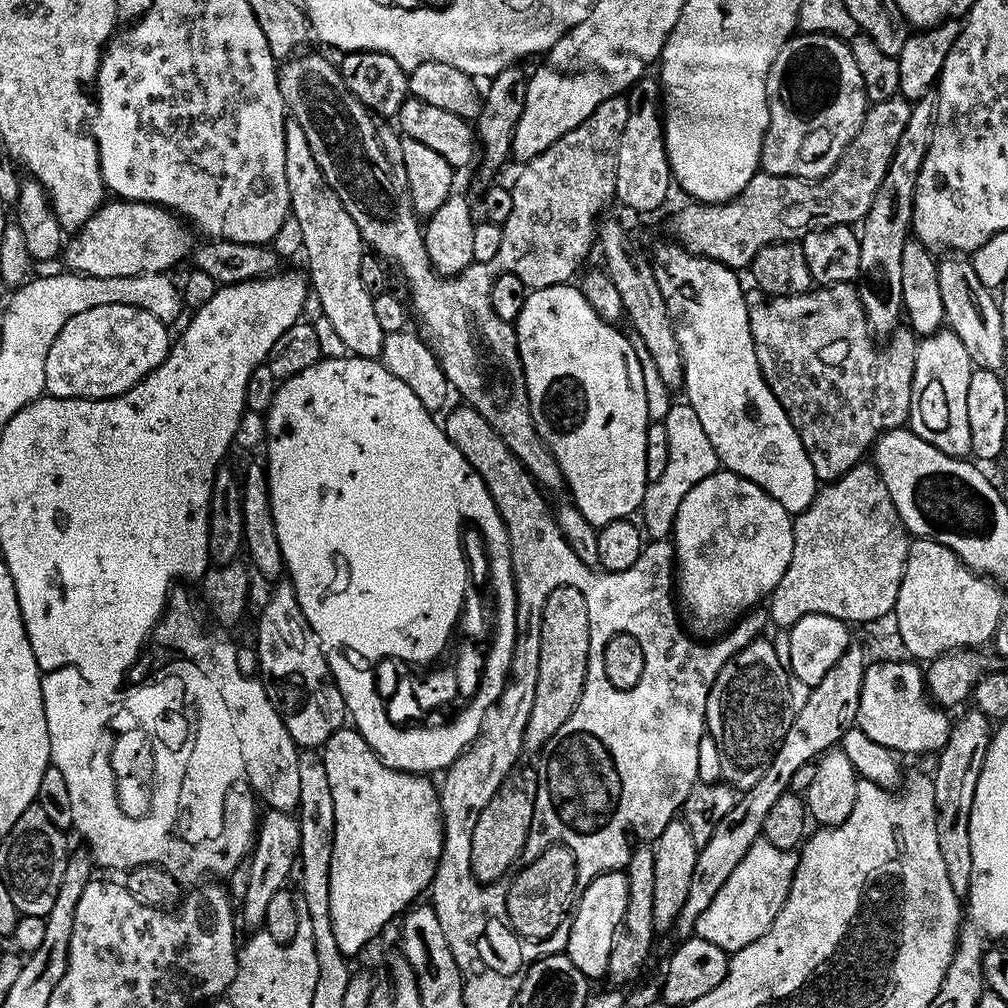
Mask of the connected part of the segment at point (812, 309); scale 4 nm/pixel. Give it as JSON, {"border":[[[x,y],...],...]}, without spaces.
{"border":[[[852,284],[824,286],[819,290],[806,292],[803,296],[774,296],[771,298],[762,291],[752,290],[747,293],[747,297],[748,313],[750,314],[750,330],[756,339],[758,362],[762,366],[762,374],[766,378],[768,385],[774,390],[778,402],[782,402],[786,414],[790,418],[790,422],[794,422],[794,430],[798,430],[798,434],[802,438],[802,446],[806,446],[806,454],[814,466],[817,481],[823,482],[825,485],[835,484],[836,481],[841,480],[846,473],[850,470],[854,470],[862,463],[865,457],[867,457],[864,455],[866,455],[867,452],[869,455],[869,453],[873,451],[874,445],[880,437],[885,436],[887,432],[899,432],[909,423],[912,415],[914,385],[918,380],[916,374],[917,337],[912,334],[907,334],[908,336],[903,336],[903,334],[897,335],[894,340],[896,345],[893,346],[892,353],[890,353],[889,356],[883,356],[883,354],[876,349],[878,340],[877,337],[873,336],[870,326],[868,325],[866,310],[860,301],[860,293]]]}

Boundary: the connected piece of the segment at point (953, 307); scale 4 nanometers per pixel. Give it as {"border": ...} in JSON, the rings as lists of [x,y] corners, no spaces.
{"border":[[[948,258],[945,264],[939,265],[938,271],[939,289],[942,292],[942,300],[949,329],[960,339],[966,352],[970,354],[973,365],[981,365],[982,352],[986,354],[1000,355],[1004,350],[1004,340],[1006,334],[1002,330],[1001,310],[993,291],[984,287],[978,279],[978,274],[974,274],[974,266],[968,258]]]}

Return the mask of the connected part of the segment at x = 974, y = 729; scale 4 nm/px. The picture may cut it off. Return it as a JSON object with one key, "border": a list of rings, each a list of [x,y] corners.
{"border":[[[978,710],[971,711],[960,721],[955,721],[950,742],[939,753],[940,765],[934,771],[938,850],[942,850],[942,858],[946,862],[950,886],[954,886],[954,894],[961,898],[967,897],[974,874],[974,854],[970,854],[970,814],[974,814],[974,794],[978,794],[978,778],[982,778],[994,735],[993,721]]]}

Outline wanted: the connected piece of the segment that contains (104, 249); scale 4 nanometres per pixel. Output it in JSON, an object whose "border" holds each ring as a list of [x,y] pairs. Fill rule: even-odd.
{"border":[[[108,202],[85,228],[71,237],[66,248],[67,267],[79,276],[98,279],[168,274],[193,255],[191,234],[167,209],[152,204]]]}

